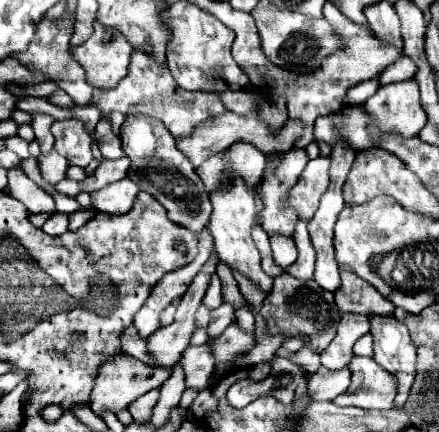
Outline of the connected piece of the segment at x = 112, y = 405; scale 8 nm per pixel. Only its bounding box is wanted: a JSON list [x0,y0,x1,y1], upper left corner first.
[90,354,172,416]

